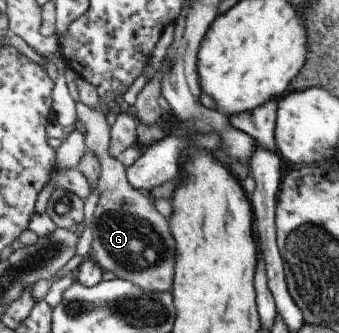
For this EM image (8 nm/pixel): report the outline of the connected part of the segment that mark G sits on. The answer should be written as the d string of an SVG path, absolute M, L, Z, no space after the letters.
M79 101L75 104L75 117L83 123L81 135L86 151L93 153L99 161L96 185L98 201L88 224L92 235L86 256L92 258L103 272L111 271L116 278L131 281L141 289L169 292L175 247L167 229L167 221L153 207L153 198L129 185L124 175L124 165L107 153L110 127L105 121L105 114Z

